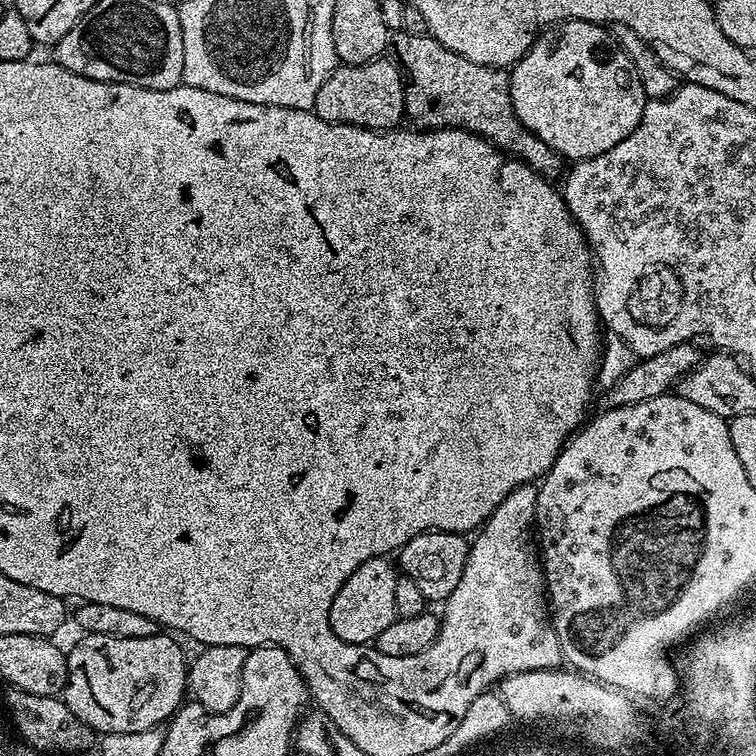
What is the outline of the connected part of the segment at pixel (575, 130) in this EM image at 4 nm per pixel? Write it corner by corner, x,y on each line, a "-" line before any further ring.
570,18
570,34
562,30
560,23
543,29
528,53
510,69
508,85
514,114
527,132
532,132
565,161
606,154
610,146
618,146
622,138
636,129
646,103
634,62
618,58
622,53
624,51
614,42
611,31
604,24

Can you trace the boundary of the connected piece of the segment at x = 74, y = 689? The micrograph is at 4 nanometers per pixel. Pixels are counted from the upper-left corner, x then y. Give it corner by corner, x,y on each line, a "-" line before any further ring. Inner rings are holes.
87,634
73,646
68,657
68,685
62,699
69,710
97,734
130,734
132,731
150,731
176,715
177,708
186,700
188,666
183,658
181,641
172,634
157,634
150,638
110,638
106,634

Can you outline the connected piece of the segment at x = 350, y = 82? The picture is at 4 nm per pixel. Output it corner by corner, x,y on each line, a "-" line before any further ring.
377,58
361,64
340,64
322,82
311,111
331,124
392,130
404,115
404,77
391,59

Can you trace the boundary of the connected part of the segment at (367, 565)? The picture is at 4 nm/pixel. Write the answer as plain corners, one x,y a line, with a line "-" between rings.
382,556
362,562
362,566
358,566
358,570
354,570
346,582
342,582
338,594
334,594
334,602
330,602
330,626
334,634
342,638
342,642
371,645
378,634
390,626
390,622
398,619
394,610
394,586
398,572
388,563

